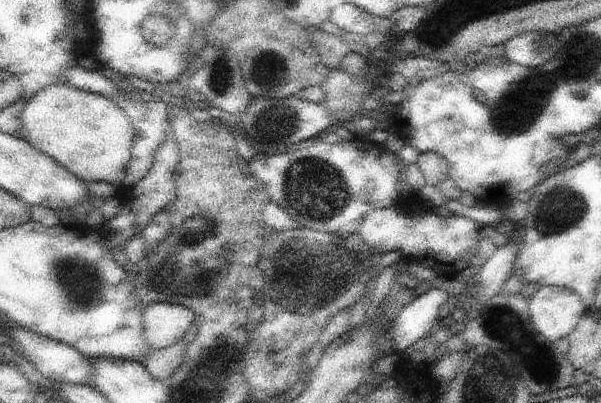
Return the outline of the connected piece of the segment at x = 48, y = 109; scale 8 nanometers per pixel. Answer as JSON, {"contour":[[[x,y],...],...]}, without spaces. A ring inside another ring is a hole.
{"contour":[[[67,83],[56,84],[39,91],[24,106],[22,125],[23,140],[57,161],[80,181],[86,184],[105,181],[116,185],[119,192],[125,188],[122,182],[132,159],[136,132],[125,111],[115,102]]]}

